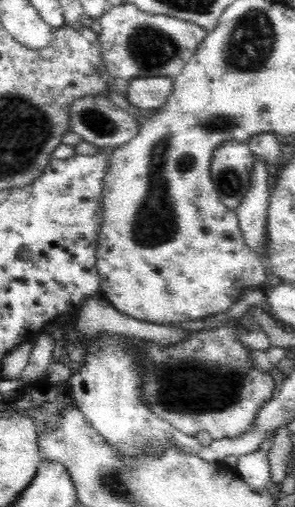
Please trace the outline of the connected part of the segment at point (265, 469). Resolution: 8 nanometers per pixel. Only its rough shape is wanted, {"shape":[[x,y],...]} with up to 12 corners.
{"shape":[[274,436],[238,458],[237,475],[255,491],[270,486]]}

